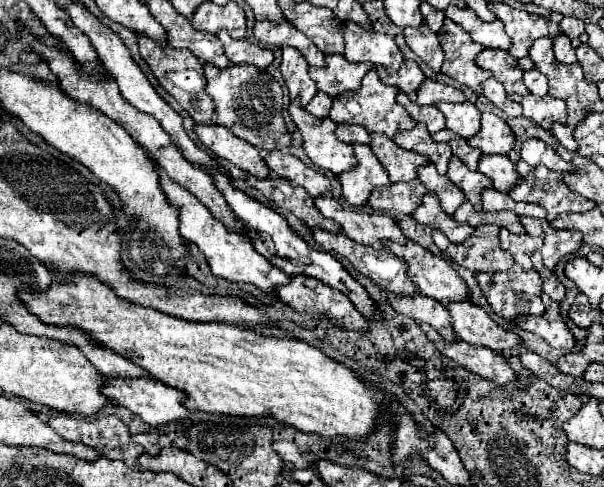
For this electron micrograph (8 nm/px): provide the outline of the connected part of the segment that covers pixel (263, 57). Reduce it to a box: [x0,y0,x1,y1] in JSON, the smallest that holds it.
[217,30,273,70]

